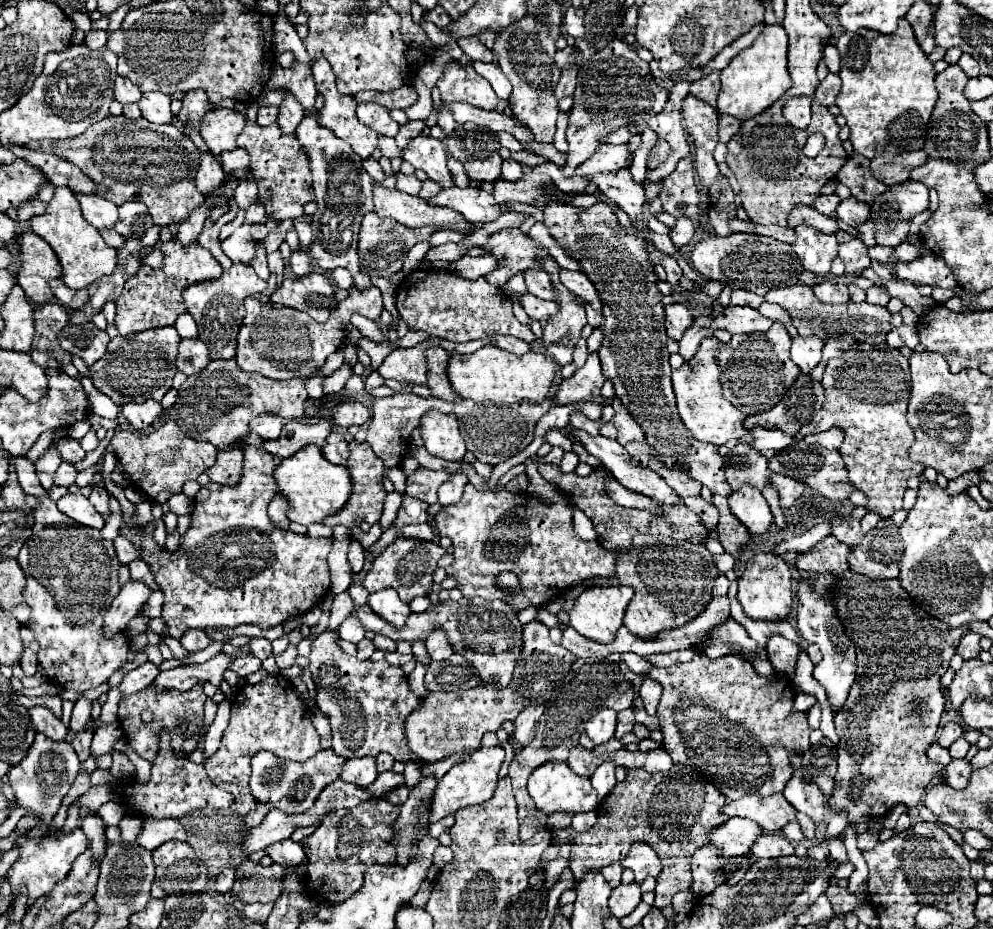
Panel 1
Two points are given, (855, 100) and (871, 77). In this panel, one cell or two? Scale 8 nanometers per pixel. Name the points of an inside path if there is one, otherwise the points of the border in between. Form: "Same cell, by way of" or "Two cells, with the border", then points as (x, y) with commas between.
Same cell, by way of (864, 86)

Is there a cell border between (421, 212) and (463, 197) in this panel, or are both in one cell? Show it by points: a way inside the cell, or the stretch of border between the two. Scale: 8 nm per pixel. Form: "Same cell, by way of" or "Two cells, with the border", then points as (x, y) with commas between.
Two cells, with the border (427, 200), (430, 206), (446, 207), (455, 210), (455, 213), (461, 214), (461, 217), (464, 217), (465, 221), (468, 221), (469, 223)

